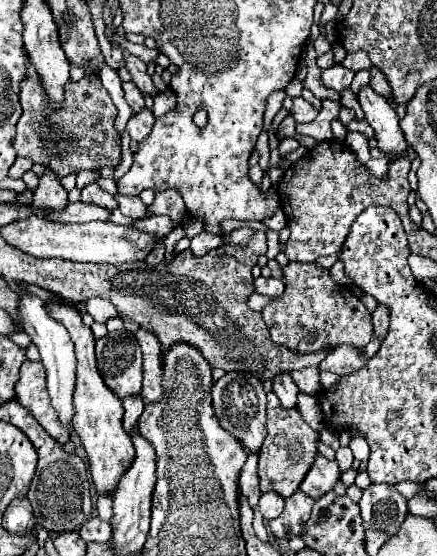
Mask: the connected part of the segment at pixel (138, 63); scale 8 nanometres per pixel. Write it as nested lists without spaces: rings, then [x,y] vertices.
[[[111,41],[111,45],[123,53],[125,67],[127,67],[127,71],[131,73],[131,79],[133,79],[133,83],[139,87],[139,91],[143,91],[143,95],[147,95],[147,93],[149,93],[149,95],[157,95],[157,89],[153,87],[151,77],[147,75],[147,65],[145,65],[141,59],[137,59],[135,55],[131,55],[121,43]]]

